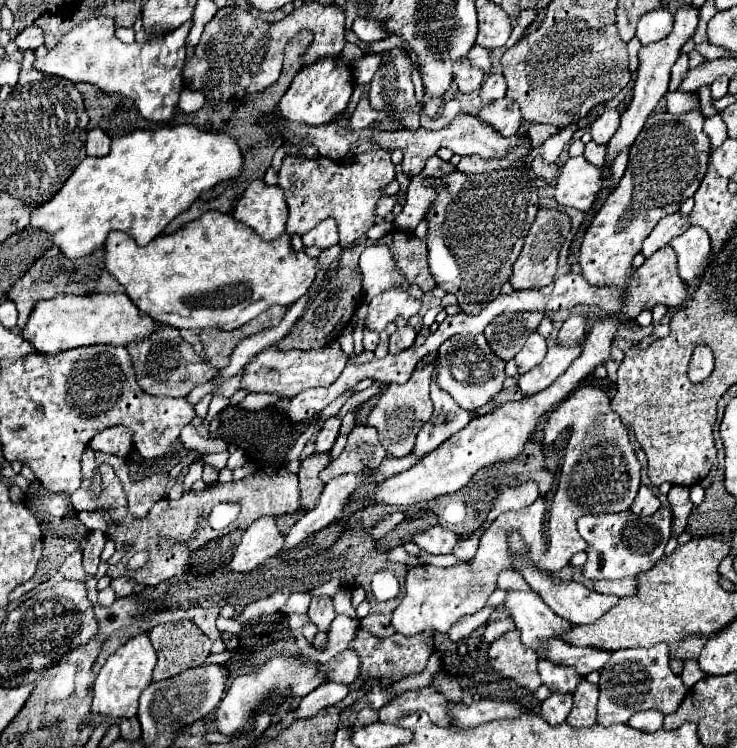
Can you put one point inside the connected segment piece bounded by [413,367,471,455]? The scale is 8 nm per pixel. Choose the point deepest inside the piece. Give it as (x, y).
(448, 418)

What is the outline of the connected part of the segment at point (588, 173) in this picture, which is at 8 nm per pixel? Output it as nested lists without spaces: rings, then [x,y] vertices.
[[[571,157],[557,175],[557,187],[555,187],[555,197],[559,205],[575,207],[579,211],[589,211],[597,199],[597,195],[603,189],[603,169],[591,165],[585,157]]]

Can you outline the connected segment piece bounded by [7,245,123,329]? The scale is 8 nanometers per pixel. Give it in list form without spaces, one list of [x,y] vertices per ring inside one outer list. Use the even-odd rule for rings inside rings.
[[[53,245],[11,287],[7,297],[17,305],[19,329],[23,329],[27,325],[27,321],[29,321],[31,311],[35,309],[35,303],[41,301],[41,299],[53,299],[55,295],[69,295],[69,293],[73,293],[73,295],[93,295],[93,293],[121,293],[121,291],[123,291],[123,287],[115,281],[115,277],[111,277],[105,271],[103,249],[101,247],[97,251],[93,251],[91,255],[87,255],[87,257],[81,257],[79,261],[71,261],[61,253],[59,247]]]

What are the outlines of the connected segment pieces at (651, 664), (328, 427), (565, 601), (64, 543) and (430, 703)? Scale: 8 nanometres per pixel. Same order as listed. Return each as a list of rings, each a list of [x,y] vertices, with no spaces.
[[[659,643],[649,649],[623,649],[611,653],[611,661],[607,661],[607,669],[601,673],[599,691],[597,723],[609,727],[613,723],[627,723],[629,717],[637,711],[655,709],[663,715],[675,713],[687,693],[687,687],[683,685],[681,677],[669,669],[667,645]]]
[[[331,417],[331,419],[323,425],[323,429],[321,429],[321,433],[319,433],[317,441],[315,441],[315,453],[331,451],[333,443],[335,443],[335,439],[337,439],[337,435],[339,435],[339,427],[341,427],[341,417]]]
[[[513,533],[511,537],[511,551],[515,553],[515,561],[519,561],[519,569],[521,569],[521,575],[525,577],[525,581],[531,585],[533,591],[537,591],[541,595],[541,599],[563,619],[575,623],[575,625],[589,625],[589,623],[595,623],[597,619],[601,619],[611,607],[615,607],[619,603],[619,597],[617,595],[601,595],[601,593],[595,593],[595,591],[589,591],[583,583],[575,583],[575,581],[561,581],[561,579],[555,579],[553,575],[549,573],[539,573],[539,569],[531,569],[531,565],[527,565],[527,561],[523,561],[523,539]]]
[[[51,537],[51,539],[43,539],[43,557],[37,565],[37,571],[35,571],[35,577],[31,577],[27,583],[15,587],[9,595],[9,599],[19,599],[21,595],[29,593],[31,589],[35,589],[37,585],[41,585],[43,581],[47,581],[55,571],[59,571],[61,563],[67,559],[67,551],[77,551],[77,541],[71,541],[71,539],[57,539],[57,537]]]
[[[423,687],[417,691],[407,691],[407,693],[395,697],[389,705],[385,705],[379,711],[379,721],[397,725],[401,717],[413,715],[417,711],[425,711],[435,725],[449,727],[451,725],[451,713],[447,709],[447,703],[449,703],[449,699],[435,687]]]

